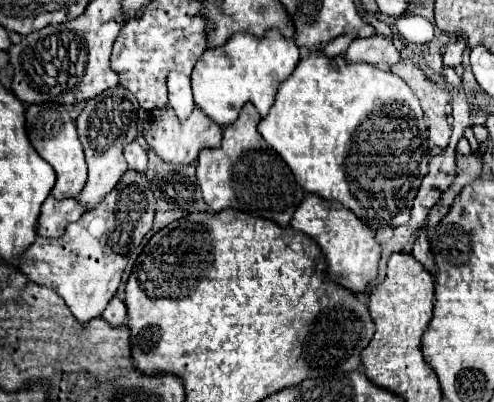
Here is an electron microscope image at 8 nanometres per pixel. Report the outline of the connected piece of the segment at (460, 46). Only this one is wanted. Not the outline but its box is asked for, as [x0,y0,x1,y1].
[444,33,468,67]

